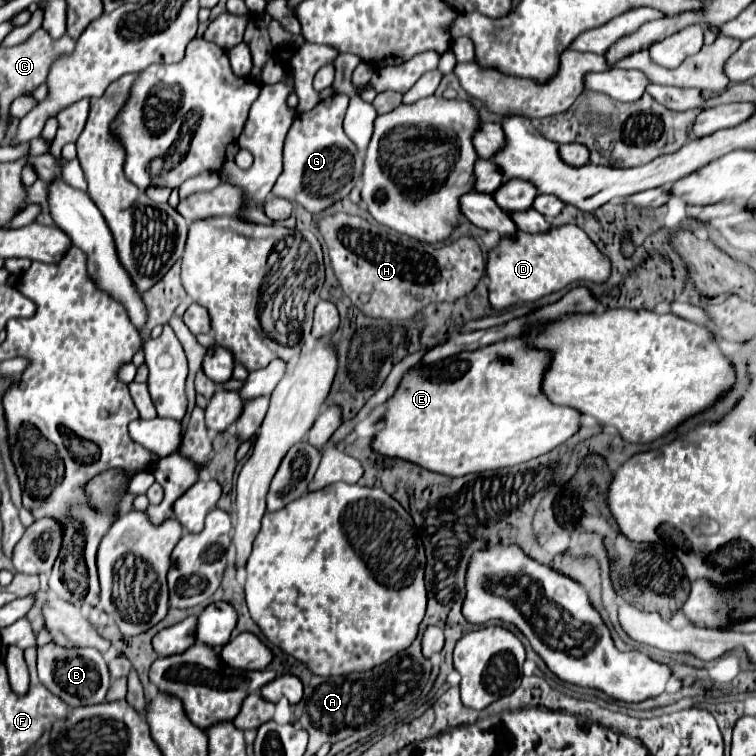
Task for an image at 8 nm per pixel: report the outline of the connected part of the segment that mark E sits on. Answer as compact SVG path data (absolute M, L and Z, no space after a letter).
M523 338L501 340L501 342L495 342L491 346L485 346L485 348L473 350L473 352L461 352L457 356L451 356L451 358L445 358L445 360L439 360L439 362L433 362L433 364L419 362L419 364L415 364L413 368L409 368L405 372L405 376L401 378L395 394L387 400L385 412L381 416L381 420L385 422L385 428L375 432L375 436L371 440L371 450L377 452L377 454L383 454L383 456L389 456L389 458L401 458L401 460L413 462L413 464L417 464L417 466L421 466L425 470L439 472L439 474L445 474L445 476L465 476L465 474L471 474L471 472L485 472L485 470L515 466L515 464L521 464L521 462L529 462L529 460L533 460L537 456L543 456L543 454L551 452L553 448L557 448L559 444L563 444L567 438L571 438L579 430L579 418L581 418L581 414L575 412L573 408L555 406L543 396L541 378L543 378L543 370L547 366L549 366L549 354L541 352L541 350L527 348Z

